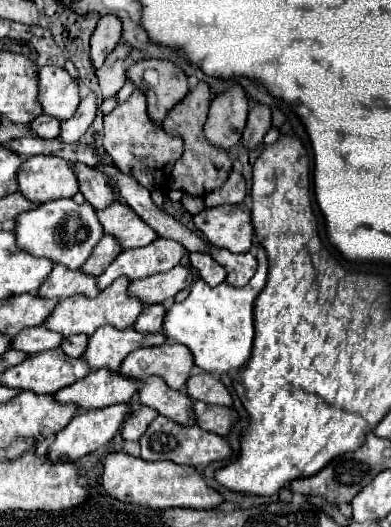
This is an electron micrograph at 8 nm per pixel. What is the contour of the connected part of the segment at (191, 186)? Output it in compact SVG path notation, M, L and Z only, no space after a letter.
M198 82L194 90L190 90L164 118L164 130L170 134L178 134L184 140L184 154L180 160L176 160L172 170L172 188L178 188L182 192L188 192L192 196L204 196L212 192L214 188L222 186L222 182L228 178L228 172L232 170L232 152L220 150L218 146L212 146L204 136L204 124L208 118L210 108L210 88L206 82Z

